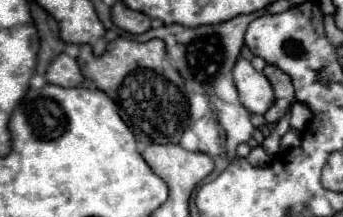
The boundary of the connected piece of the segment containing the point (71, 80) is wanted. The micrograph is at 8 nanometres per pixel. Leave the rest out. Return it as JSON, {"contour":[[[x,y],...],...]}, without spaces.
{"contour":[[[67,54],[57,56],[57,58],[49,64],[45,78],[47,78],[47,82],[51,82],[51,84],[59,84],[59,86],[67,86],[67,88],[79,86],[79,84],[85,80],[83,74],[81,74],[81,70],[79,70],[77,60],[73,60],[73,58],[67,56]]]}

